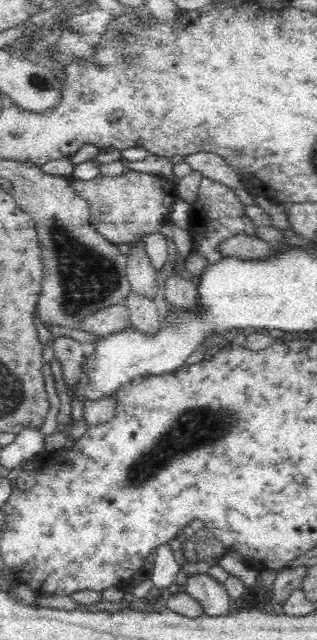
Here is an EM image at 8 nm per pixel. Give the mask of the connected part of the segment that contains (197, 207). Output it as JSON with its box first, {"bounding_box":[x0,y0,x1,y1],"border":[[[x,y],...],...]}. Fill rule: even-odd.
{"bounding_box":[189,178,257,264],"border":[[[202,178],[198,189],[198,198],[189,208],[189,230],[195,232],[193,242],[195,249],[208,259],[209,264],[216,264],[226,256],[220,253],[218,246],[228,240],[230,236],[246,233],[250,236],[256,234],[257,226],[246,216],[246,207],[236,195],[236,190],[210,178]]]}

